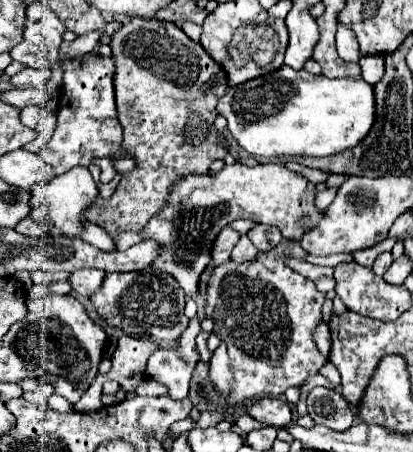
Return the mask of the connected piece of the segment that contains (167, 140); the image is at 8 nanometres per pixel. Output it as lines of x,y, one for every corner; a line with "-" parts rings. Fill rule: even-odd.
133,18
113,32
111,58
115,60
115,102
125,130
121,148
135,158
137,168
121,178
111,198
95,198
93,204
89,204
85,218
93,224
99,224
115,238
115,232
125,228
143,228
165,202
165,192
169,192
169,184
173,184
177,176
185,176
185,172
209,172
211,162
225,158
227,150
217,146
217,130
213,122
217,118
215,104
227,92
227,80
225,72
221,72
219,64
215,64
213,58
203,52
199,42
189,40
179,26
161,20
157,22
155,18
151,22
149,18

